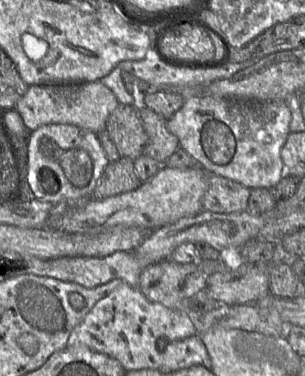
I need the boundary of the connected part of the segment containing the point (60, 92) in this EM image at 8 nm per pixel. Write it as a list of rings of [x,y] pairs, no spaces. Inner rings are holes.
[[[100,81],[83,84],[31,85],[16,104],[26,128],[33,132],[43,125],[69,124],[95,133],[103,132],[110,114],[119,102],[114,93]]]

